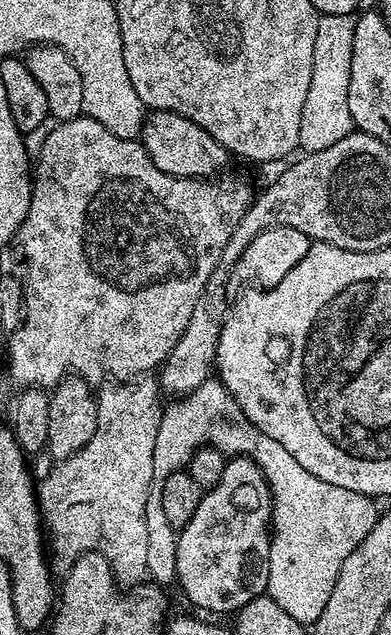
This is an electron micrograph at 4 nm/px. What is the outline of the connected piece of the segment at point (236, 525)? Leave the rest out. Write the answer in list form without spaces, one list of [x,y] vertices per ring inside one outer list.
[[[233,457],[226,462],[219,485],[208,488],[195,509],[195,517],[180,528],[177,539],[177,579],[185,590],[185,595],[197,607],[205,611],[230,611],[236,613],[251,600],[266,594],[269,586],[269,541],[273,499],[269,496],[269,486],[259,469],[244,457]]]

